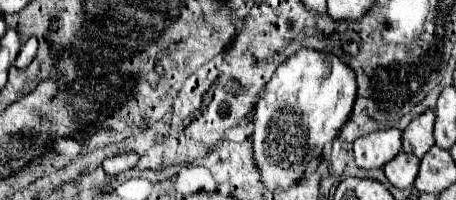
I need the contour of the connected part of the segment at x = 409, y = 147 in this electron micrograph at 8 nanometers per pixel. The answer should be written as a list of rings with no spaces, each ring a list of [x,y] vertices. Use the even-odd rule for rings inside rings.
[[[426,110],[418,118],[414,118],[402,134],[402,152],[422,158],[428,152],[428,148],[434,144],[434,138],[432,138],[434,120],[436,120],[434,110]]]

